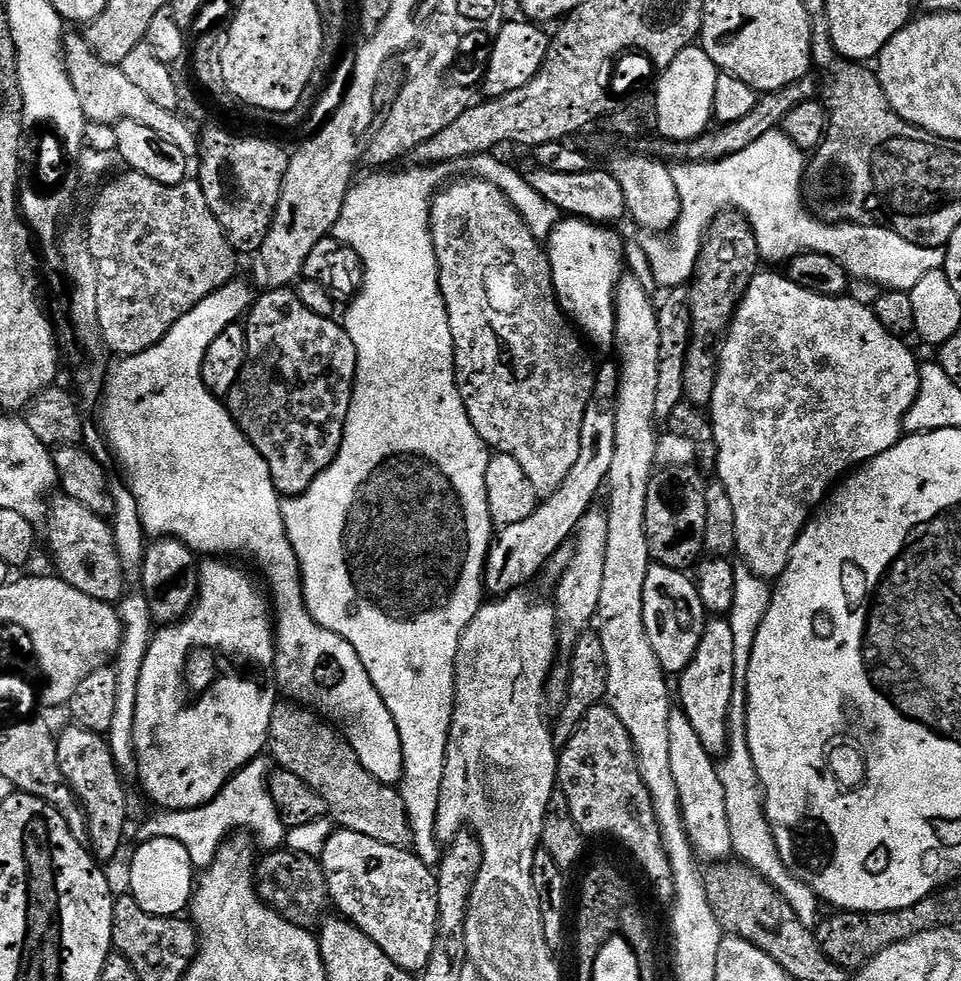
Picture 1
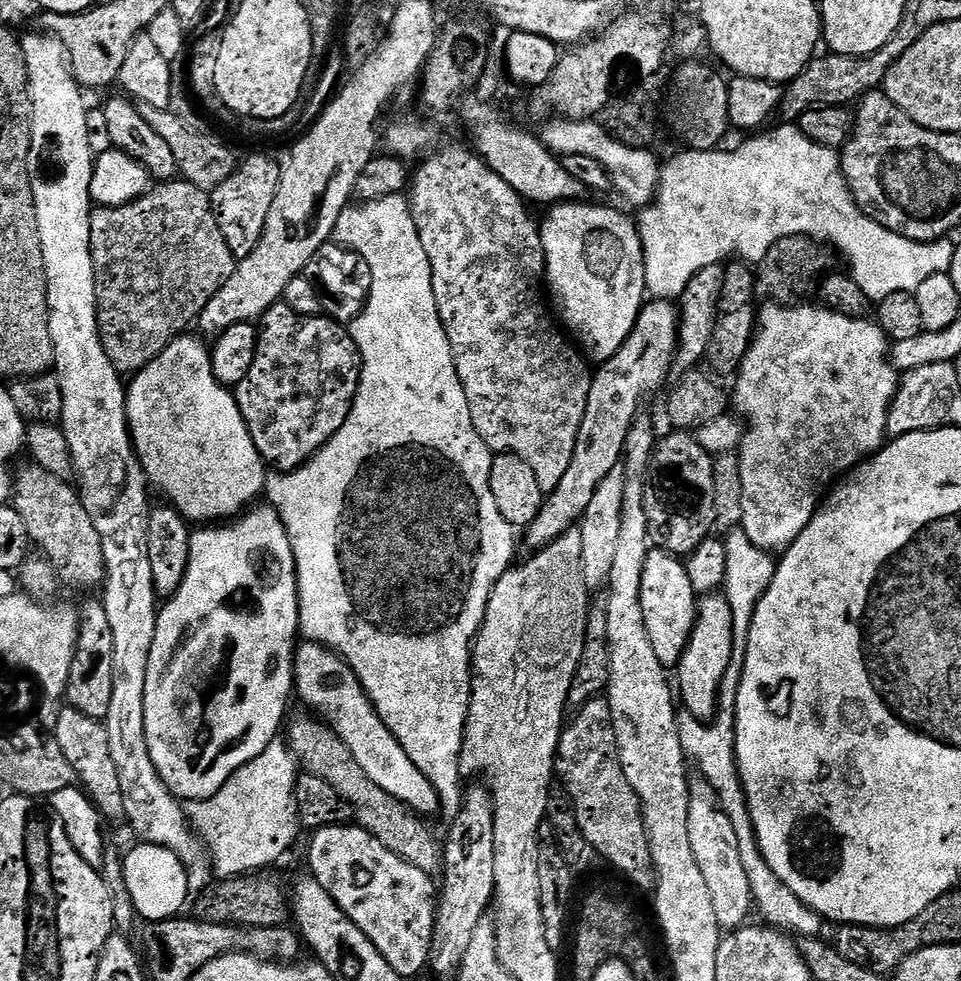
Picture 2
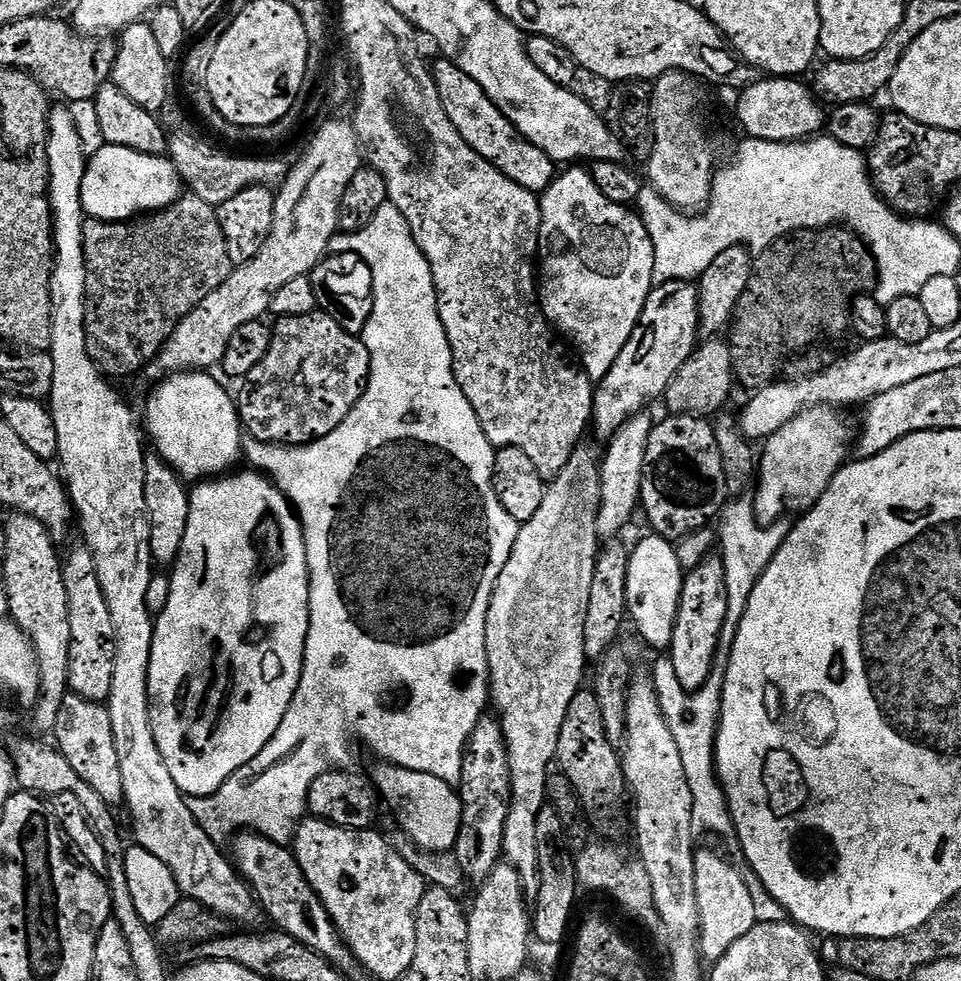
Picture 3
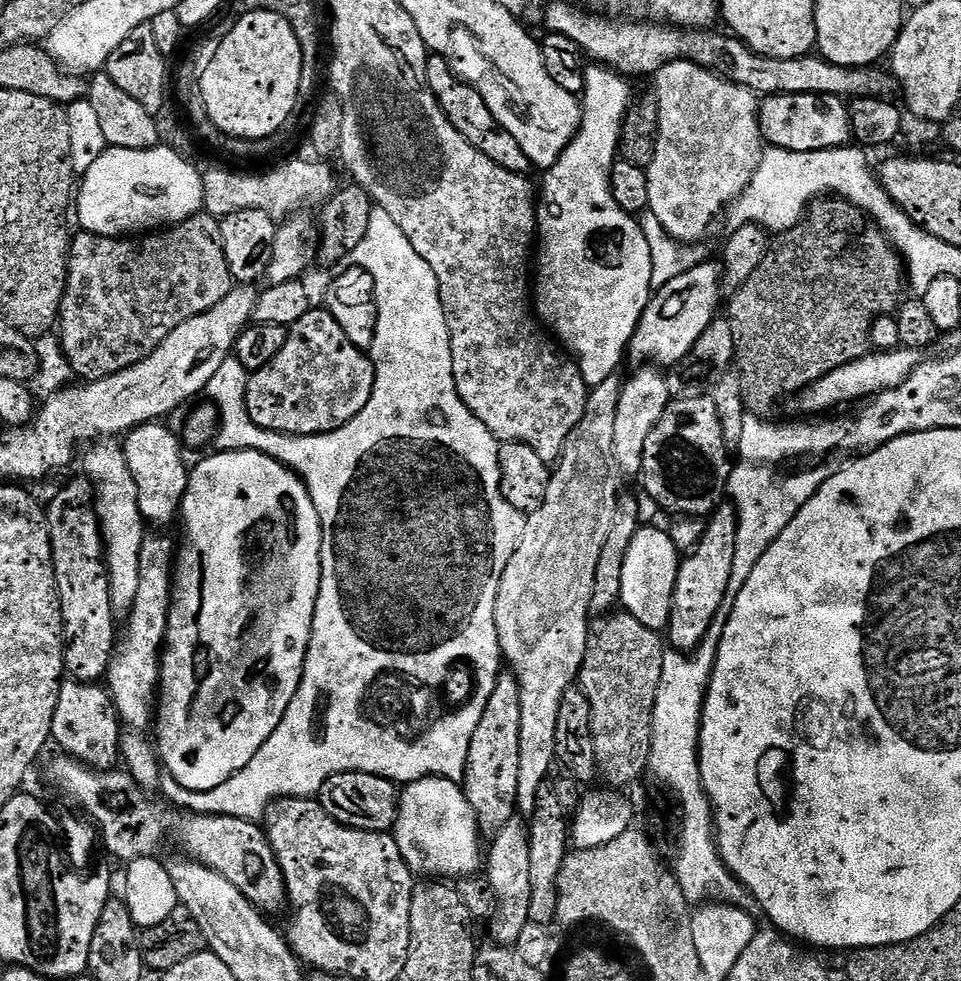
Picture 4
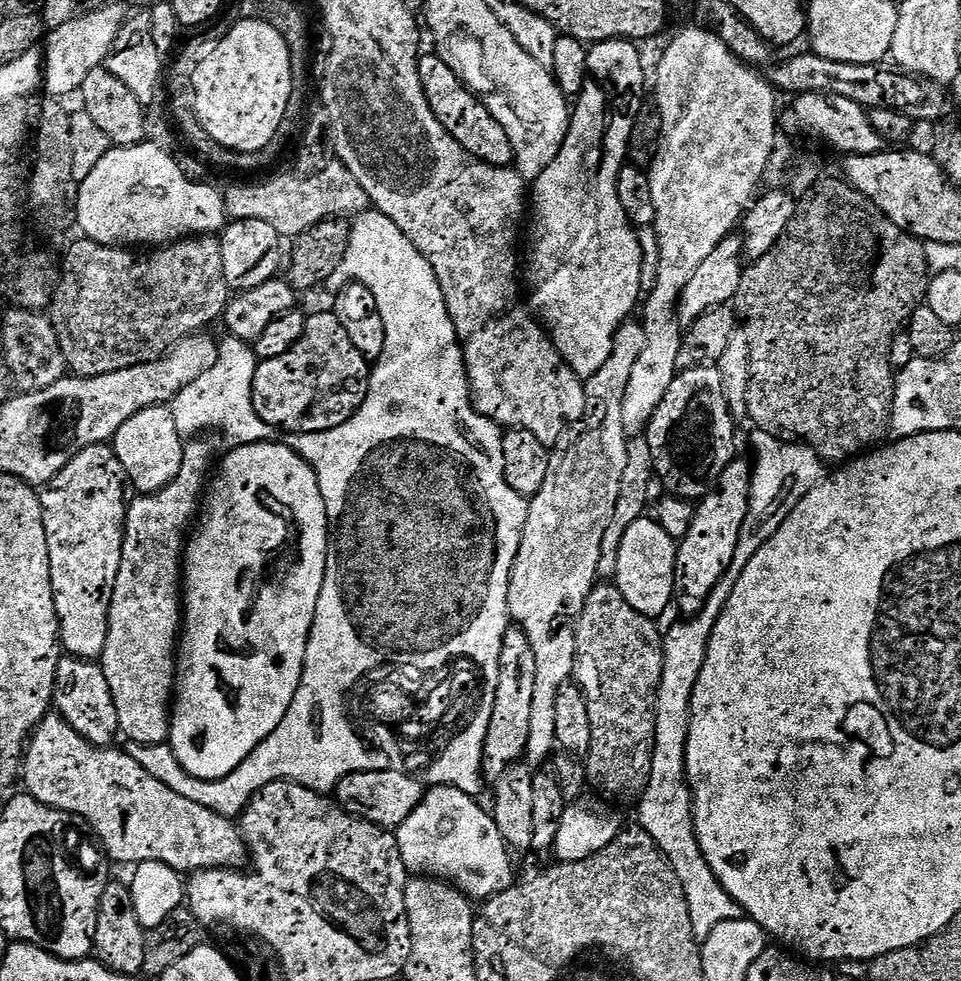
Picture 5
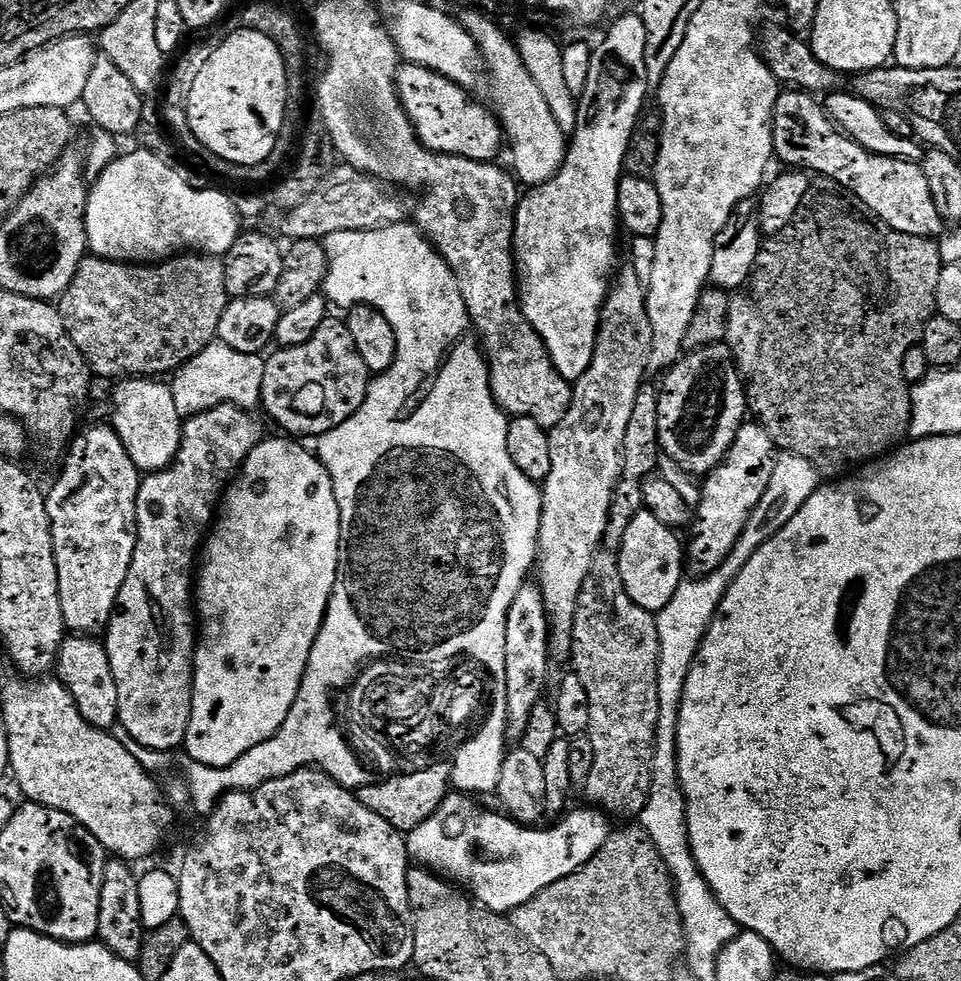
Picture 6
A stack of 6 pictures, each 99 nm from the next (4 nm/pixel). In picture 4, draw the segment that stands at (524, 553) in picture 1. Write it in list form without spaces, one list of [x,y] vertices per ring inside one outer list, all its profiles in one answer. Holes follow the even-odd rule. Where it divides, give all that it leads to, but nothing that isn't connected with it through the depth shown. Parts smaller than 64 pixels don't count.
[[[708,263],[696,264],[690,270],[678,274],[678,278],[670,278],[666,286],[655,289],[652,299],[648,301],[646,310],[642,314],[640,325],[637,326],[636,333],[632,335],[632,343],[628,345],[626,356],[629,361],[633,360],[633,365],[676,365],[682,358],[686,358],[686,354],[690,354],[694,342],[702,338],[702,330],[706,330],[706,326],[710,326],[713,320],[717,319],[716,307],[720,304],[720,292],[722,293],[722,268],[719,263]]]

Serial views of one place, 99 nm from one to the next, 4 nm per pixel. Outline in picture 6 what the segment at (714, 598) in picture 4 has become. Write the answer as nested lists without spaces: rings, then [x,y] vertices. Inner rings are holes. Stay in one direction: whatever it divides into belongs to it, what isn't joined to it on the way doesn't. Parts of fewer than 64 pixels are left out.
[[[745,422],[741,424],[738,434],[734,438],[734,442],[730,446],[730,450],[722,458],[722,462],[717,466],[713,472],[708,473],[703,477],[702,483],[704,484],[700,488],[700,501],[694,504],[694,515],[690,520],[690,529],[692,533],[689,534],[688,540],[686,536],[686,568],[693,577],[699,578],[702,576],[709,576],[720,564],[724,562],[724,559],[730,554],[730,550],[734,548],[738,542],[738,538],[742,534],[742,530],[746,526],[746,522],[750,518],[750,514],[754,510],[754,506],[758,506],[758,502],[762,498],[762,494],[766,494],[766,486],[770,486],[770,474],[774,474],[774,466],[776,465],[776,457],[778,455],[778,449],[775,444],[772,443],[770,434],[766,434],[766,430],[763,426],[755,422]]]

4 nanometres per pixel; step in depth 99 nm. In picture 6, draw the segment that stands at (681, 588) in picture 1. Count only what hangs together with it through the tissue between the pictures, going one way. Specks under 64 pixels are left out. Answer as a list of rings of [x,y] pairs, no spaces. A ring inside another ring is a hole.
[[[641,511],[626,528],[618,551],[621,580],[634,603],[653,614],[674,598],[686,572],[686,552],[673,529],[662,526],[654,514]]]

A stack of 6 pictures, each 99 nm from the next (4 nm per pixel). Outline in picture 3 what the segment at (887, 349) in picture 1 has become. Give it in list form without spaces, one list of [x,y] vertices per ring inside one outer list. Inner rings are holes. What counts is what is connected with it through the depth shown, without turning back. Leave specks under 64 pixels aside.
[[[835,407],[807,408],[763,441],[764,453],[761,451],[758,456],[758,484],[760,480],[760,489],[757,490],[756,496],[754,495],[758,523],[765,526],[773,524],[792,514],[788,512],[803,514],[816,505],[818,498],[822,498],[822,494],[826,494],[830,482],[838,475],[849,459],[850,445],[854,440],[853,435],[850,436],[848,420],[843,414],[845,414],[843,411],[837,410]]]

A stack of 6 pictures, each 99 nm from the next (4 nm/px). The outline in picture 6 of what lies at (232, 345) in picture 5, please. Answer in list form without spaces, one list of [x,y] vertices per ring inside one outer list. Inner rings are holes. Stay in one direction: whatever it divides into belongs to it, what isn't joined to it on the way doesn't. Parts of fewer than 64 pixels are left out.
[[[214,342],[202,350],[190,362],[176,369],[170,380],[174,394],[174,406],[178,406],[181,418],[197,416],[214,406],[233,404],[245,410],[252,410],[261,403],[260,387],[264,377],[263,355],[238,354],[238,350],[230,350],[230,346]]]

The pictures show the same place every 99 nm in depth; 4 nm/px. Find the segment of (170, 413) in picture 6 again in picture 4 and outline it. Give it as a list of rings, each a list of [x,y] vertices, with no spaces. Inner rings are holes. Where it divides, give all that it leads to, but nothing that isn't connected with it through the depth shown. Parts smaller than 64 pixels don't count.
[[[164,422],[140,424],[122,440],[124,453],[138,488],[140,513],[149,525],[168,524],[180,516],[180,504],[188,485],[190,468],[187,463],[184,465],[185,449],[182,447],[181,437],[177,433],[175,436],[166,425]]]

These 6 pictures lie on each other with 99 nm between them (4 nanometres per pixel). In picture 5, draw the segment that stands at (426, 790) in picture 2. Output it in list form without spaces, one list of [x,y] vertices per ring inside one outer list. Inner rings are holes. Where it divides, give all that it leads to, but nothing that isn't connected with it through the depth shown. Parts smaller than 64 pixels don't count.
[[[451,786],[429,787],[424,793],[422,802],[414,806],[414,814],[410,814],[410,818],[406,818],[406,822],[402,822],[402,826],[394,832],[406,871],[416,878],[443,880],[463,890],[469,897],[477,896],[477,901],[480,902],[512,887],[513,853],[502,838],[491,811],[487,807],[483,808],[480,802],[477,797],[468,796],[462,790]]]

